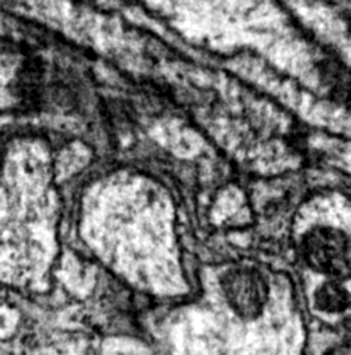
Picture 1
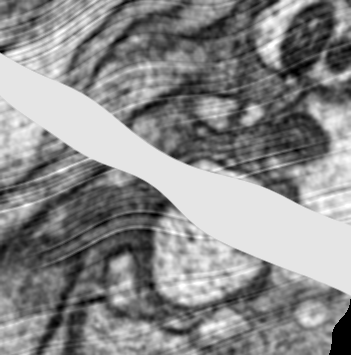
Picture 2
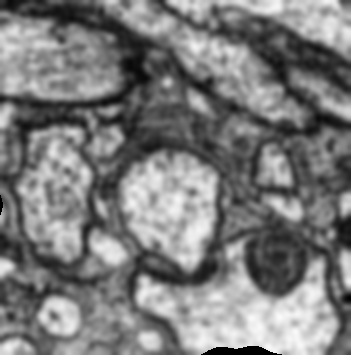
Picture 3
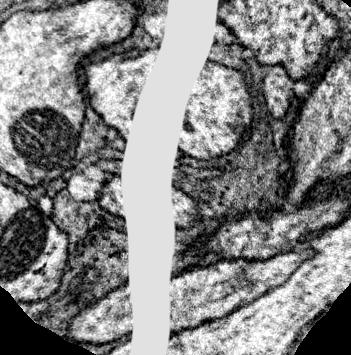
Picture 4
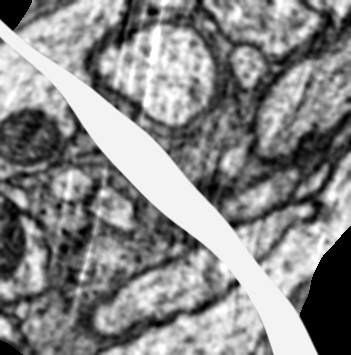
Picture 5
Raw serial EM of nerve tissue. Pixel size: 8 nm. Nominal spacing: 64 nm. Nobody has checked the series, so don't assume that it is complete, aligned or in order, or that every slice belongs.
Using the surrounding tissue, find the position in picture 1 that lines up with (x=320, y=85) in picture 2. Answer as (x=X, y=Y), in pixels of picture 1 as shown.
(x=296, y=287)

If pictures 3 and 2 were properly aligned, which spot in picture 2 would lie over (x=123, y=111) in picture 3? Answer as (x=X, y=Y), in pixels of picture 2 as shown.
(x=99, y=244)

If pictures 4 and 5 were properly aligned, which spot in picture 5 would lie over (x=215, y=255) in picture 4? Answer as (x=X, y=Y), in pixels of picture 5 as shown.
(x=163, y=254)

